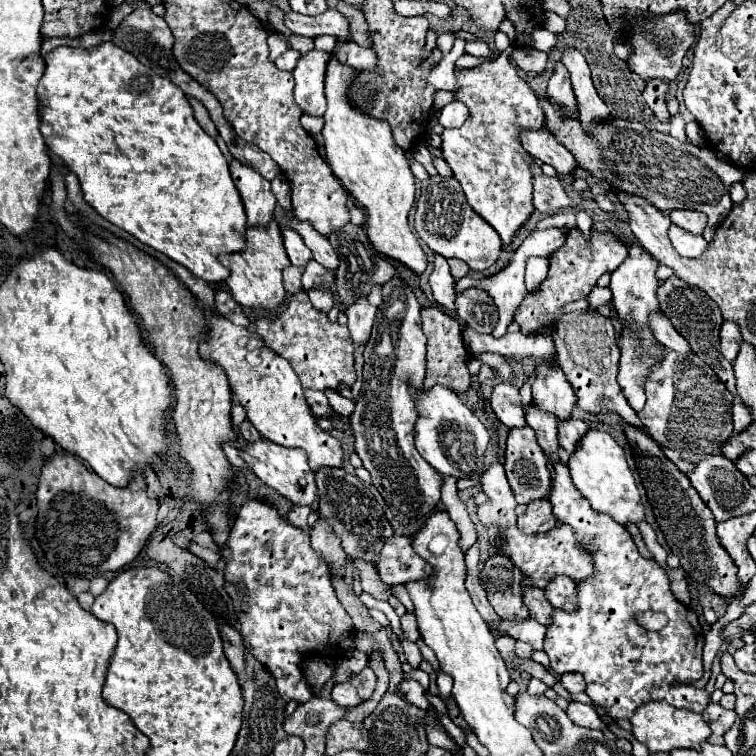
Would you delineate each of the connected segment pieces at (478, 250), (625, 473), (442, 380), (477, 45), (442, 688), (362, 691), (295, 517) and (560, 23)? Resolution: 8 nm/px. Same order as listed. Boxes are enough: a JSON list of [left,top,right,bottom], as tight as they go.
[[415,174,501,272],[567,428,645,524],[421,306,471,392],[465,41,493,57],[437,670,451,698],[351,668,377,700],[287,504,311,532],[545,12,565,36]]

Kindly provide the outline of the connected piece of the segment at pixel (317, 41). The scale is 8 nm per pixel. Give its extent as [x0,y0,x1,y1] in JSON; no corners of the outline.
[314,35,337,54]

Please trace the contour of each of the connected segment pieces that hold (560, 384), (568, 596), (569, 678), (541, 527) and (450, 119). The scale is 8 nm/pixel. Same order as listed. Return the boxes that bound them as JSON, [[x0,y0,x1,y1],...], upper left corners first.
[[533,358,577,420],[545,576,577,610],[561,674,585,694],[517,498,557,534],[439,100,469,128]]

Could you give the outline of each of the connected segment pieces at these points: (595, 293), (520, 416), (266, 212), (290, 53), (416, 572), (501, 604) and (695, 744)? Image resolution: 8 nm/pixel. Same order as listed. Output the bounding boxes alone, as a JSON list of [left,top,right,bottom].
[[587,286,611,310],[489,382,525,428],[229,160,275,226],[275,50,299,70],[377,534,433,586],[481,556,529,620],[629,700,711,752]]

